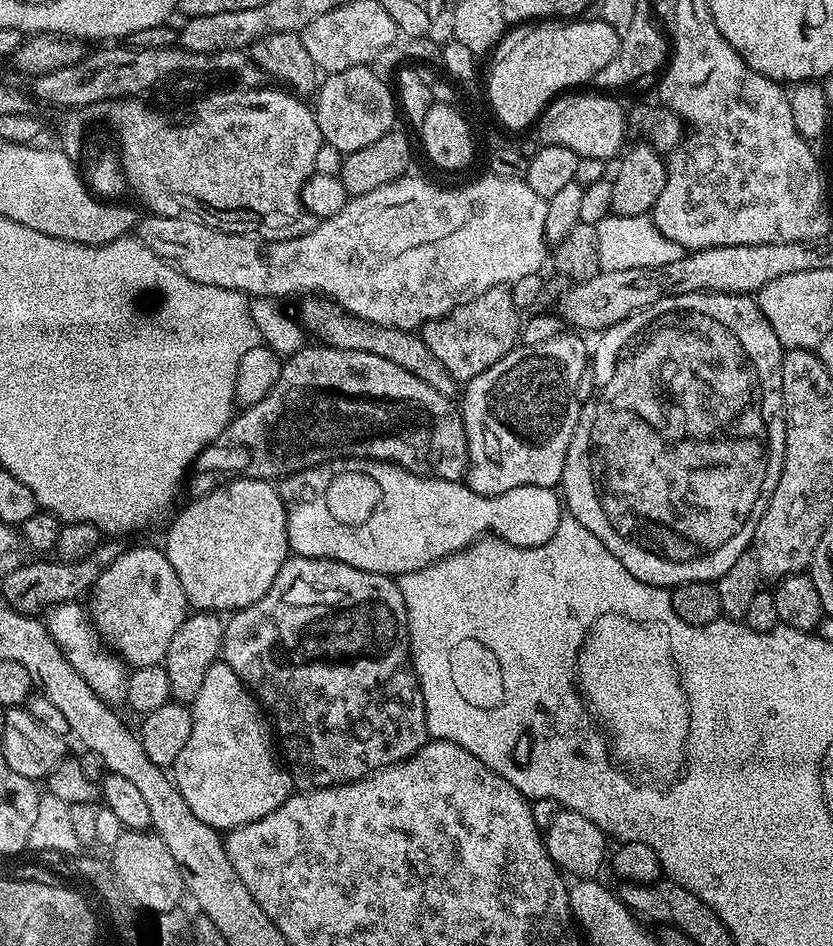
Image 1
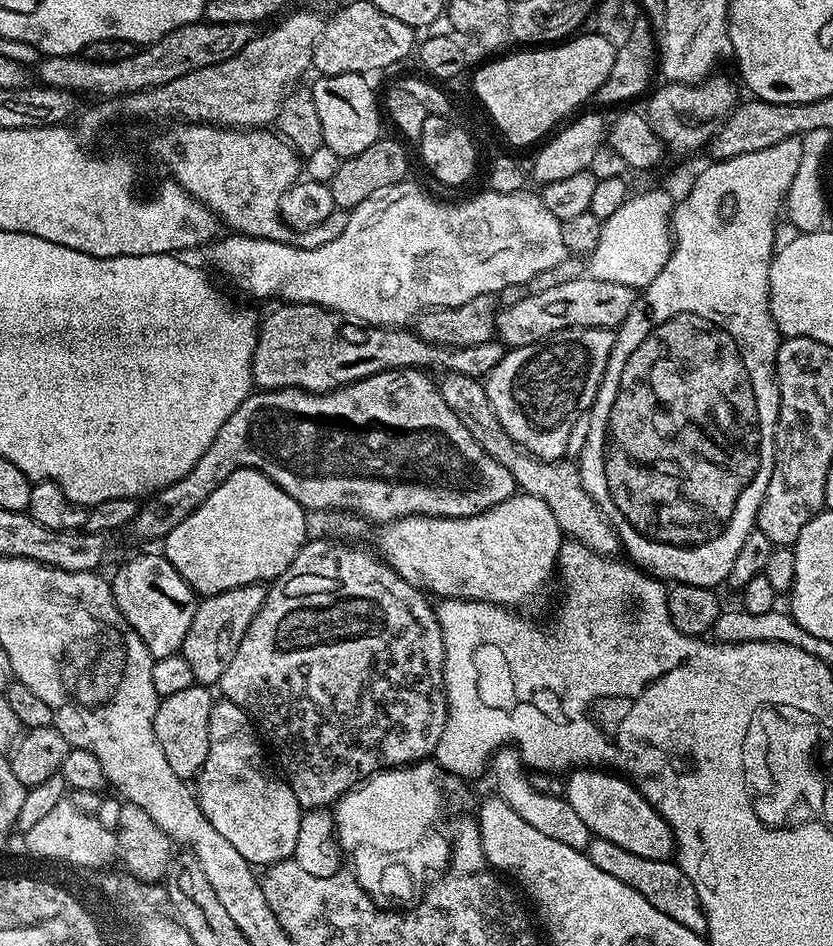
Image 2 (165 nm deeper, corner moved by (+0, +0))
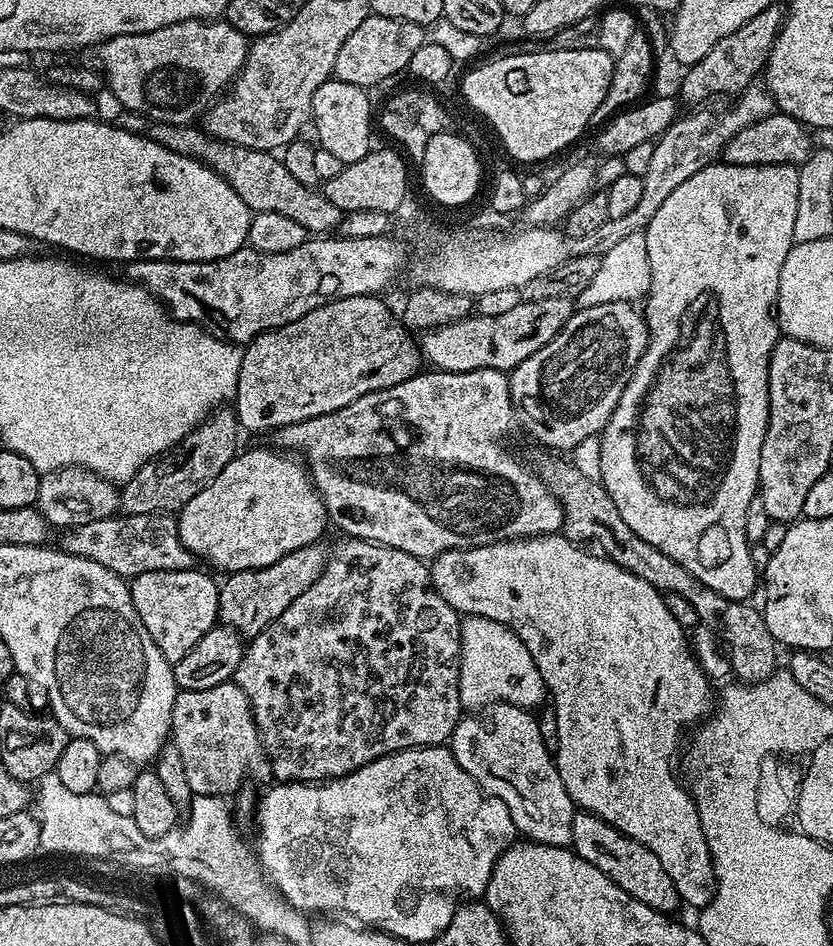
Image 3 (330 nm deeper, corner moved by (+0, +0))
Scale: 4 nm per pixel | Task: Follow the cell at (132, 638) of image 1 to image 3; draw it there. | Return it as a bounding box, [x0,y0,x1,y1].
[131,568,220,666]

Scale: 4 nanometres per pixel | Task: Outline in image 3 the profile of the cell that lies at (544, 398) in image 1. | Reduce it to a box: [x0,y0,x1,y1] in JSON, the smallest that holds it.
[508,302,648,448]

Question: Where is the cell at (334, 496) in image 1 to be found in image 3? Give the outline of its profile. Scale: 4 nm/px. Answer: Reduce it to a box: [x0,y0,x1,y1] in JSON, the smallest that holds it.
[430,534,716,910]

